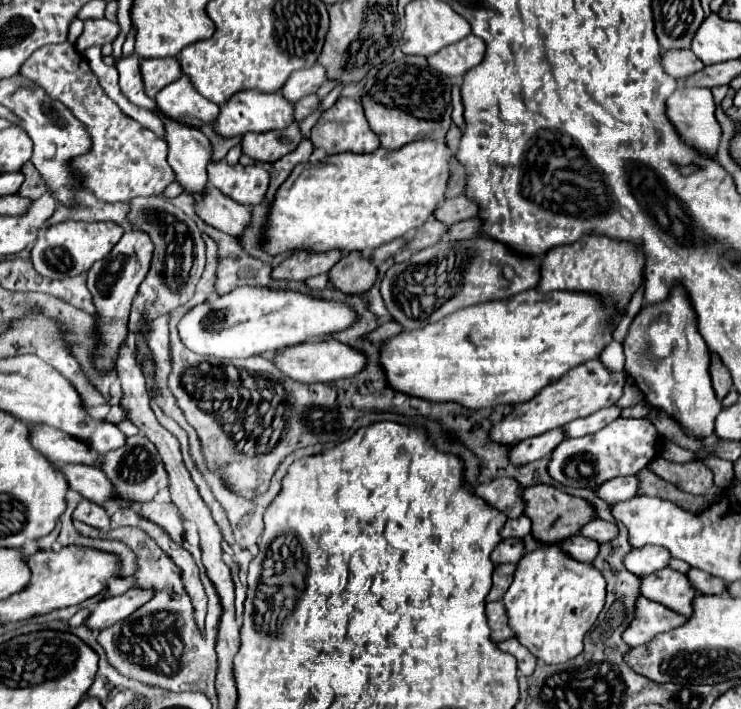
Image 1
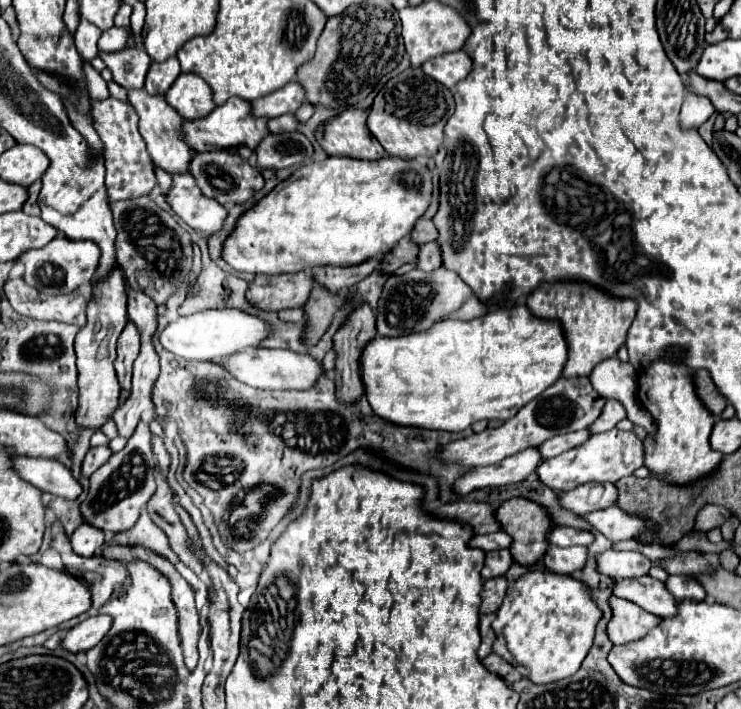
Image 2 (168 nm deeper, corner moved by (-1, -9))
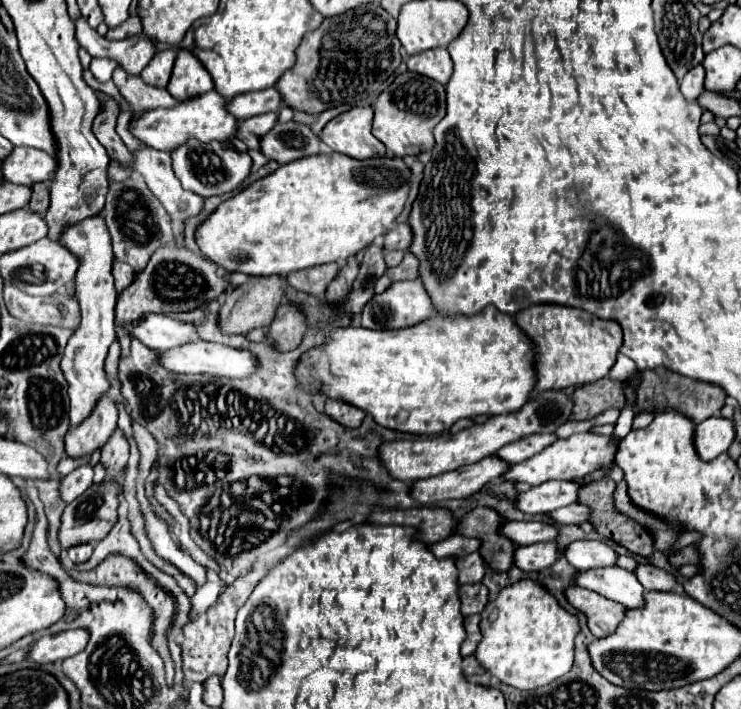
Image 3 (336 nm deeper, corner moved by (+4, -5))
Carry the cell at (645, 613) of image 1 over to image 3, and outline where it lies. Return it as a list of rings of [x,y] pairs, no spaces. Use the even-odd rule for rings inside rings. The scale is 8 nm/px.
[[[567,587],[565,589],[567,601],[587,617],[587,627],[595,637],[607,637],[617,627],[617,621],[625,615],[625,609],[615,601],[601,597],[595,591],[583,587]]]

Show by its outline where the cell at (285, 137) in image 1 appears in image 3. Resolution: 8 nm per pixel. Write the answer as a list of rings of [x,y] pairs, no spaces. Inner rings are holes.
[[[295,121],[277,123],[269,133],[261,137],[261,151],[267,159],[273,159],[281,165],[295,159],[321,153],[321,139],[311,131],[309,125]]]

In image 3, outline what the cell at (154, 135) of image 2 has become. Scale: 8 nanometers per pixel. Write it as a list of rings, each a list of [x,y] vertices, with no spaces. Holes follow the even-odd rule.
[[[117,67],[113,71],[113,83],[119,87],[123,97],[133,105],[133,109],[157,109],[177,103],[167,89],[149,85],[139,75],[125,73],[123,67]]]

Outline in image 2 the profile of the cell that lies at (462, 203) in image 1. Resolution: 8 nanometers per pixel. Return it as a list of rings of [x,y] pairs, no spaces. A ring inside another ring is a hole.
[[[420,219],[418,225],[414,225],[412,239],[414,239],[418,245],[424,245],[424,243],[428,243],[428,241],[438,239],[438,229],[436,229],[434,221],[430,221],[430,219]]]

